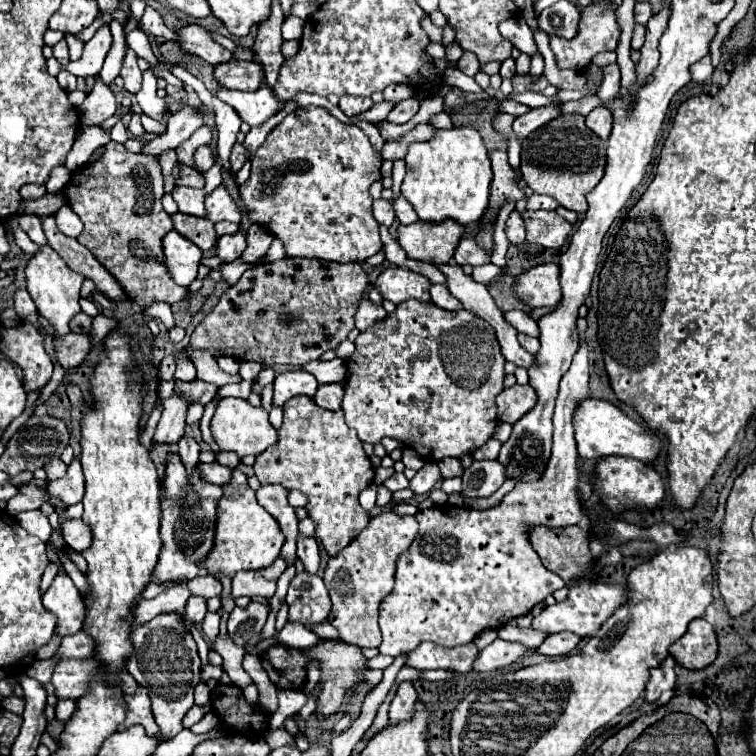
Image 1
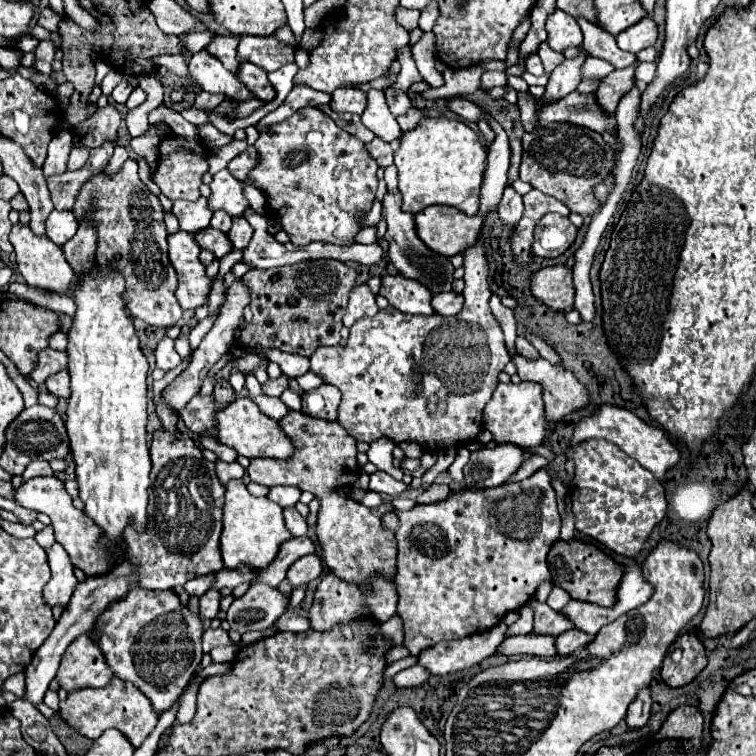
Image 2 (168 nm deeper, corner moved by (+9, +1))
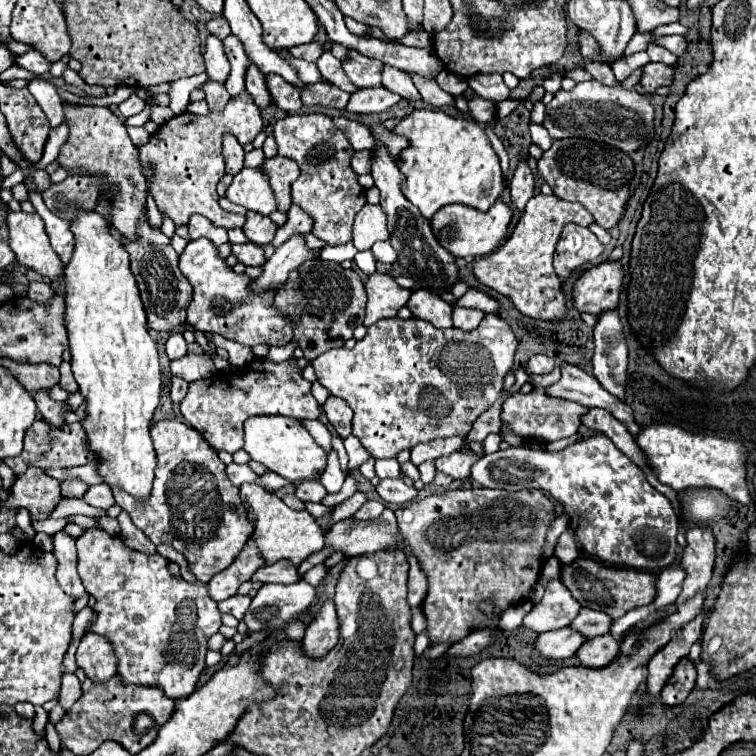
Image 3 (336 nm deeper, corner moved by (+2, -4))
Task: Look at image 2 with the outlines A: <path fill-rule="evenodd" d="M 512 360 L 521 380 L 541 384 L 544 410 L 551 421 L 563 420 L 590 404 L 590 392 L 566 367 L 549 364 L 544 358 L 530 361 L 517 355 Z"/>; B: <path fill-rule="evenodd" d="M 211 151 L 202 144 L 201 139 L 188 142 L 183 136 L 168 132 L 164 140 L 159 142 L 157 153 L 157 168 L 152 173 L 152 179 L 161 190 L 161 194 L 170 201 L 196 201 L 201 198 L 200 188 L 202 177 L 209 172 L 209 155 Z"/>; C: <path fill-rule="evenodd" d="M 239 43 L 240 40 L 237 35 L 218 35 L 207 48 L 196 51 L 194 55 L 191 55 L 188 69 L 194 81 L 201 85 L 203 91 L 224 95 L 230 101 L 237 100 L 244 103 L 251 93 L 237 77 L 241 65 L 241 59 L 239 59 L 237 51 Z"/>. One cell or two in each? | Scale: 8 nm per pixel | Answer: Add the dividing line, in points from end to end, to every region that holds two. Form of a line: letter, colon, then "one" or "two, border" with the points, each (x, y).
A: one
B: one
C: two, border (204, 50), (210, 52), (228, 70), (236, 75)

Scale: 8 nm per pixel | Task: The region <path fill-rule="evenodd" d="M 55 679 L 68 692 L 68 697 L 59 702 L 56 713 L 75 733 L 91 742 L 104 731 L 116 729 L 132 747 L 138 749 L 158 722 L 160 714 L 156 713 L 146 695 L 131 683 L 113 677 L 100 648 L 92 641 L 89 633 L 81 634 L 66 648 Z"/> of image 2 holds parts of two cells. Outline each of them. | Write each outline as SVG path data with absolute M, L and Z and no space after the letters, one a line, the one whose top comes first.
M89 633L74 639L66 648L55 679L66 692L80 688L100 688L113 678L113 672Z
M117 677L111 678L103 687L80 688L69 692L67 696L65 700L59 702L59 710L56 713L75 733L88 738L91 742L98 739L104 731L116 729L125 736L132 747L138 749L154 730L160 716L143 692Z

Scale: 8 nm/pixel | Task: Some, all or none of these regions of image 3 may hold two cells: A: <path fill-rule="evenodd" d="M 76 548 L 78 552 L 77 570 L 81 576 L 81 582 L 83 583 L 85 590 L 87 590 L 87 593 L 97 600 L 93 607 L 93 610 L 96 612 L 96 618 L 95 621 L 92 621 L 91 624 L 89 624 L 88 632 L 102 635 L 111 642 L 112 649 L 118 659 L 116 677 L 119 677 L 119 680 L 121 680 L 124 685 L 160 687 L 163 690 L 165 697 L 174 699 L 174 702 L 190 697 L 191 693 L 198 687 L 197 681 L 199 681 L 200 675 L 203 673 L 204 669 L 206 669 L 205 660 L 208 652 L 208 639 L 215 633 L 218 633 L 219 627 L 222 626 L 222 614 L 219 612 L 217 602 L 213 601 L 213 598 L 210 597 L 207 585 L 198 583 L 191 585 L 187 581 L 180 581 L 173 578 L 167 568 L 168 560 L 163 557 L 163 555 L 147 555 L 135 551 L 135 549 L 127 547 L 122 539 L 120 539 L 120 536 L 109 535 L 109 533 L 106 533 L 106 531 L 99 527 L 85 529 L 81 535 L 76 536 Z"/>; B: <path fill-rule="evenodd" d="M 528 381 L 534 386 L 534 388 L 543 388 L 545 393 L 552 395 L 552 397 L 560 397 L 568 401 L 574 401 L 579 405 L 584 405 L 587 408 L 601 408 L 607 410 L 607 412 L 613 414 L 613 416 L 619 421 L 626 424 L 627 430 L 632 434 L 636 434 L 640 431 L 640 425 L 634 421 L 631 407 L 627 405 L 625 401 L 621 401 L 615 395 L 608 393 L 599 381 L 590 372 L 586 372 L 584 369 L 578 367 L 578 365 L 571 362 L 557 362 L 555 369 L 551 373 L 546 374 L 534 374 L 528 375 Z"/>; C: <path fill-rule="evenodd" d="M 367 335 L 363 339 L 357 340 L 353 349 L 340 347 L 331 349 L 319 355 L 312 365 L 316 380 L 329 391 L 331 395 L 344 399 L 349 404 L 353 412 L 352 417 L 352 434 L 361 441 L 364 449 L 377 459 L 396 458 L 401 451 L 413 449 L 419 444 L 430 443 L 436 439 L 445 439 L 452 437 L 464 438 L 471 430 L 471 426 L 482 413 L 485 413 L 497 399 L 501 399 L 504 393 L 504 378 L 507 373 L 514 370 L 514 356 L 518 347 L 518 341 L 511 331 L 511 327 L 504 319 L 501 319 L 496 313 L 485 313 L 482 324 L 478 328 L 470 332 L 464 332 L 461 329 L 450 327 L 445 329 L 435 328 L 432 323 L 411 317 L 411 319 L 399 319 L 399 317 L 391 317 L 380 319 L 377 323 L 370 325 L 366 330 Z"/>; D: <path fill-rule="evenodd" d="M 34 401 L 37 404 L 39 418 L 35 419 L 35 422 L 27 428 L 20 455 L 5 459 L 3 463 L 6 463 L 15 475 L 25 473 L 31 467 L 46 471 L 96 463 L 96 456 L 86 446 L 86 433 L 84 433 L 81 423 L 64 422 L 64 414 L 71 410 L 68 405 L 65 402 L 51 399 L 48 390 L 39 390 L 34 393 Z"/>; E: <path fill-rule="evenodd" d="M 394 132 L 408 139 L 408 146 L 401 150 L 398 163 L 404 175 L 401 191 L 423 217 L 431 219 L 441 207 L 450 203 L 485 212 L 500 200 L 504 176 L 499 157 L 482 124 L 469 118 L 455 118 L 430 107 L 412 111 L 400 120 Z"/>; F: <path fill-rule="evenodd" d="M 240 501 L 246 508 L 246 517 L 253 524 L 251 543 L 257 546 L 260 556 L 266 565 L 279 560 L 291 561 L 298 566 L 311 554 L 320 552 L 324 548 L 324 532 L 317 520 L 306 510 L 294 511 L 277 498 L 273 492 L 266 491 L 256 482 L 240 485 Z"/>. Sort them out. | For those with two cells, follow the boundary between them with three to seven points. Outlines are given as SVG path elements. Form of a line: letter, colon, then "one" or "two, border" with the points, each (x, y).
A: one
B: two, border (560, 362), (559, 378), (544, 389)
C: one
D: two, border (39, 417), (41, 416), (54, 427), (58, 427), (63, 421)
E: one
F: one

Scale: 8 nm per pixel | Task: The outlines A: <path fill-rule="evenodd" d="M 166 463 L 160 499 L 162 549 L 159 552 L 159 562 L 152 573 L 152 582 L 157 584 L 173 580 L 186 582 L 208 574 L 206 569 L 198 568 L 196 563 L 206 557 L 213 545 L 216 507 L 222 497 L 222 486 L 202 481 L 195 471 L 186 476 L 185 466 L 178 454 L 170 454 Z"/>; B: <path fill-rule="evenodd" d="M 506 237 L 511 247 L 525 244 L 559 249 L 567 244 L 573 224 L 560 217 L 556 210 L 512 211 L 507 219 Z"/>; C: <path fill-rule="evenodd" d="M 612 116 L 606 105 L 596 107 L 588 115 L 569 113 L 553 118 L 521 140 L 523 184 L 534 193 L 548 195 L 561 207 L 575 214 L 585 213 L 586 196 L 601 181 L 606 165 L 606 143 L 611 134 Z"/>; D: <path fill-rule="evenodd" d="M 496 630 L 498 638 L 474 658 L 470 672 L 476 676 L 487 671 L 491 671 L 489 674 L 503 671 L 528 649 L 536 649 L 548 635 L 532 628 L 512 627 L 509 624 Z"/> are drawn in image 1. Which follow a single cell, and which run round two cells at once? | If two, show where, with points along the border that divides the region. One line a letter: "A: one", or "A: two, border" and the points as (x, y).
A: one
B: two, border (521, 213), (525, 240), (527, 242)
C: two, border (584, 118), (584, 124), (605, 143)
D: two, border (497, 638), (502, 638), (509, 642), (517, 642), (528, 648)

